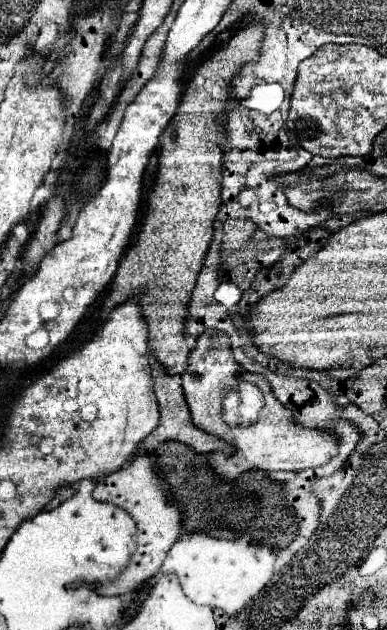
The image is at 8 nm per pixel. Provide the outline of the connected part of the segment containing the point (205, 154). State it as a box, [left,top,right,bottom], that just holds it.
[102,20,264,374]

